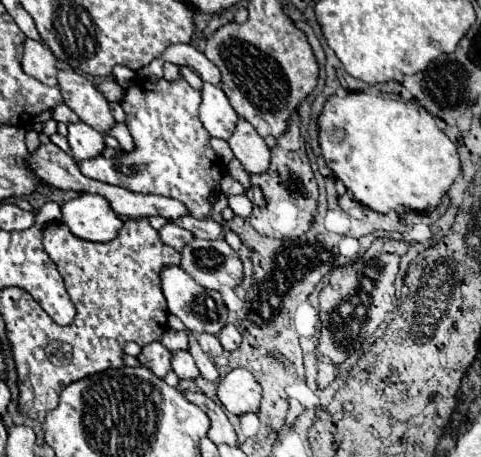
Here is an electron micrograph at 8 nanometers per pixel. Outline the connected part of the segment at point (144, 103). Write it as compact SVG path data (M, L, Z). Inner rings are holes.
M145 80L145 88L133 84L131 88L125 90L125 98L123 98L121 106L127 114L127 128L135 140L135 150L121 152L115 160L85 160L79 164L81 172L87 178L93 178L93 180L99 180L105 184L123 186L133 192L161 194L161 196L177 198L189 208L189 212L195 218L207 218L211 212L209 196L219 192L219 182L223 178L225 166L209 144L211 136L199 120L199 104L201 104L201 92L191 88L185 80L175 80L175 82L159 80L155 84Z

